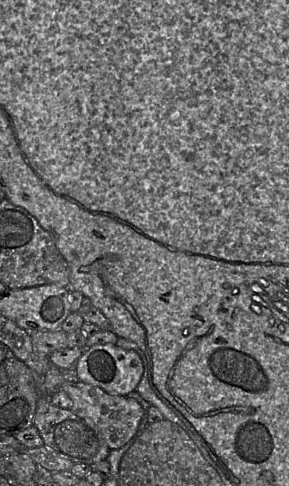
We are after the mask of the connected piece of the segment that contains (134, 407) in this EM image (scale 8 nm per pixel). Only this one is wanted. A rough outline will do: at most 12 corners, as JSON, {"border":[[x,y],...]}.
{"border":[[66,380],[70,410],[111,450],[136,436],[134,398]]}

